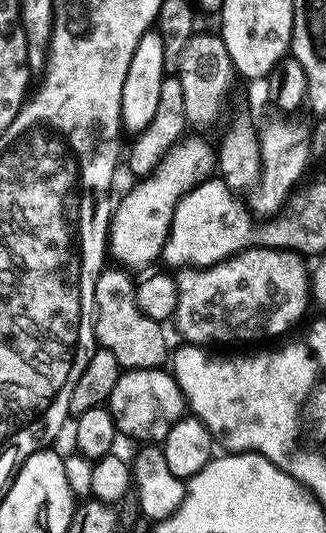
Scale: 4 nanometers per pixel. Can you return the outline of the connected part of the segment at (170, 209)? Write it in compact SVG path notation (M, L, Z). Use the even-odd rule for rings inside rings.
M184 137L157 164L155 171L140 177L139 182L123 199L118 199L111 215L109 231L109 254L116 258L123 268L147 266L150 262L159 262L163 245L171 231L171 221L175 206L195 186L212 177L217 166L217 150L203 138Z

